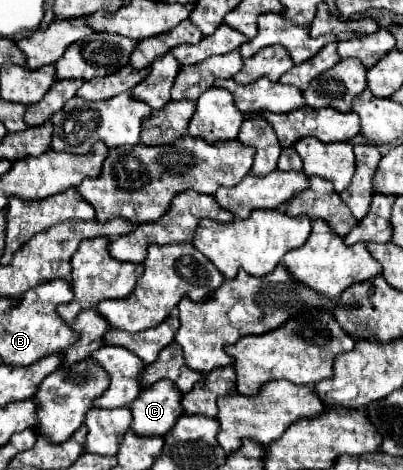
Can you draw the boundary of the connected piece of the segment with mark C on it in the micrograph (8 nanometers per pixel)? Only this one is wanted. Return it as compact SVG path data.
M160 380L142 388L138 398L130 404L130 430L136 436L164 436L182 414L180 398L182 394L170 380Z

